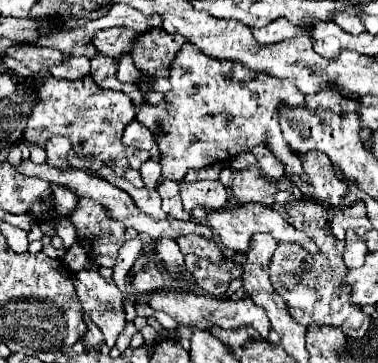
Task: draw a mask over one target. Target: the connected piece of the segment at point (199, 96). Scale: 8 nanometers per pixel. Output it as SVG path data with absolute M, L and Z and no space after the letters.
M183 44L183 52L171 60L169 76L171 90L165 94L165 100L157 106L143 106L137 112L137 120L145 124L151 132L159 132L155 136L161 150L161 180L181 180L189 168L203 168L215 162L227 162L241 152L251 152L255 146L267 146L285 166L285 178L293 182L291 176L297 176L301 182L309 182L309 176L301 168L301 160L289 144L283 140L283 132L279 128L279 112L281 108L303 106L305 96L291 84L291 80L279 80L267 72L249 71L237 62L219 60L213 56L205 56L201 50L193 48L193 44Z

